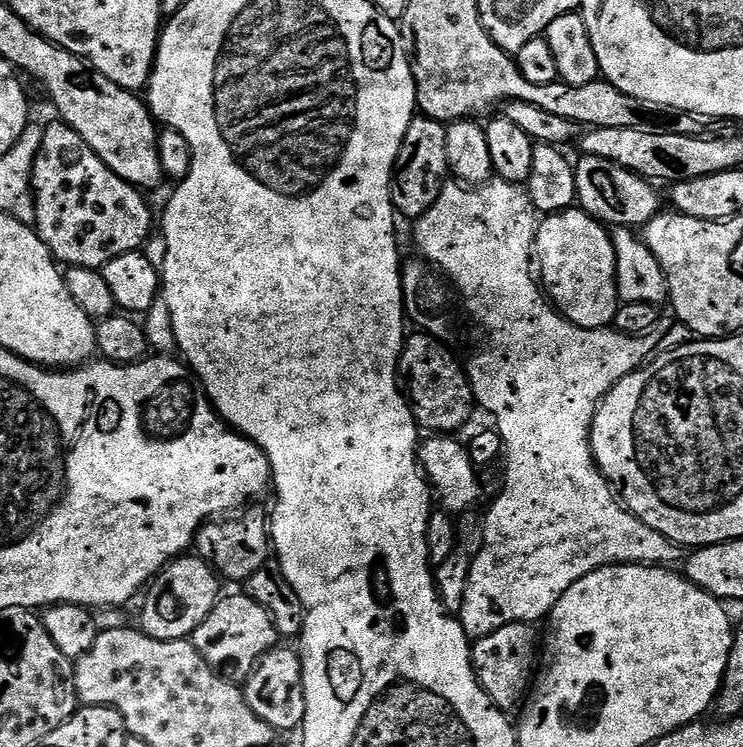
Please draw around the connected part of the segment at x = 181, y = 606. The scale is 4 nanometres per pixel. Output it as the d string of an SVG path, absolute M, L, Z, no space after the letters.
M185 554L173 560L159 576L151 581L150 587L147 589L147 592L149 591L148 597L144 600L144 609L140 612L139 627L150 638L158 638L159 640L189 639L192 632L198 630L198 626L202 626L206 614L210 614L210 610L214 610L214 606L222 599L220 584L222 585L221 577L199 556Z

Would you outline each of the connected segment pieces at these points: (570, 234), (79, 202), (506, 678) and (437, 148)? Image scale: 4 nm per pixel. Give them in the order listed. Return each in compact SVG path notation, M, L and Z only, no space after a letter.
M573 206L567 212L553 212L545 215L539 221L536 230L536 247L534 249L534 264L538 269L538 280L542 285L543 291L546 293L549 300L552 301L556 311L561 312L567 320L574 322L583 328L606 328L615 321L616 309L618 307L618 297L616 295L616 259L614 258L614 248L612 246L612 238L609 229L605 227L601 221L596 220L587 212L579 207Z
M63 122L48 124L44 129L42 146L32 171L32 192L36 195L36 233L61 265L68 268L103 269L114 258L122 254L139 252L143 249L152 229L152 208L144 201L145 193L130 182L118 178L80 135Z
M507 624L494 630L486 637L472 644L472 669L476 681L490 698L490 702L501 712L511 713L511 708L519 709L530 685L534 680L532 667L537 667L536 632L532 624Z
M423 114L413 116L406 130L406 138L402 138L402 146L398 150L396 165L392 171L392 207L401 217L419 218L438 202L438 194L442 194L445 184L449 183L450 173L446 162L445 121L435 120Z

